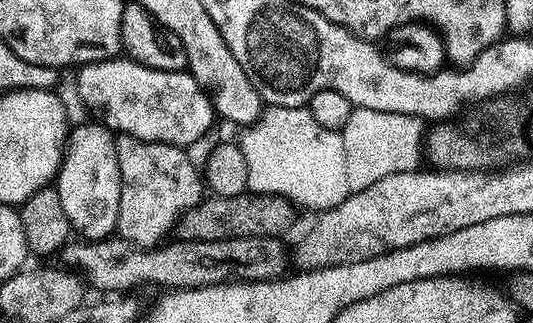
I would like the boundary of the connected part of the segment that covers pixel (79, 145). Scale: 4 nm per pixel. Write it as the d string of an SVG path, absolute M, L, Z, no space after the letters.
M90 121L70 127L63 151L63 163L59 165L57 175L57 189L61 205L65 207L65 216L69 216L72 231L87 240L112 237L116 233L117 212L121 208L121 168L117 164L116 135L102 122Z

